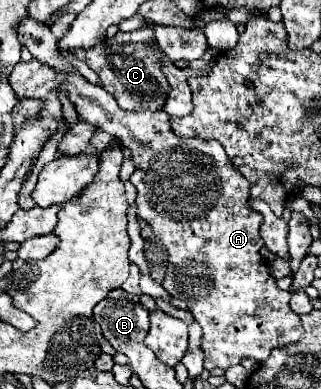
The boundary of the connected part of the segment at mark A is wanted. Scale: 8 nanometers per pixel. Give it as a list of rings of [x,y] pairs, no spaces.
[[[24,18],[18,26],[18,34],[20,34],[20,42],[32,52],[34,58],[52,66],[54,70],[70,72],[66,84],[62,84],[62,90],[68,90],[78,116],[94,126],[100,126],[104,132],[118,136],[122,146],[132,150],[136,170],[130,176],[130,182],[138,190],[138,198],[136,198],[138,216],[152,226],[154,234],[158,236],[158,240],[162,240],[168,252],[168,270],[162,286],[174,296],[174,306],[192,312],[196,322],[204,330],[202,336],[204,368],[228,370],[234,364],[242,364],[242,360],[246,358],[252,358],[260,364],[264,362],[264,358],[268,358],[268,354],[276,346],[288,346],[298,342],[304,330],[300,324],[300,316],[288,304],[290,292],[284,292],[276,286],[276,280],[270,276],[268,266],[260,256],[260,248],[264,246],[260,238],[262,218],[260,214],[256,214],[256,210],[248,206],[250,184],[232,166],[220,142],[176,136],[170,118],[168,114],[164,114],[164,110],[160,112],[122,110],[104,88],[86,82],[80,74],[76,74],[76,70],[72,70],[72,66],[58,52],[56,36],[34,18]]]

